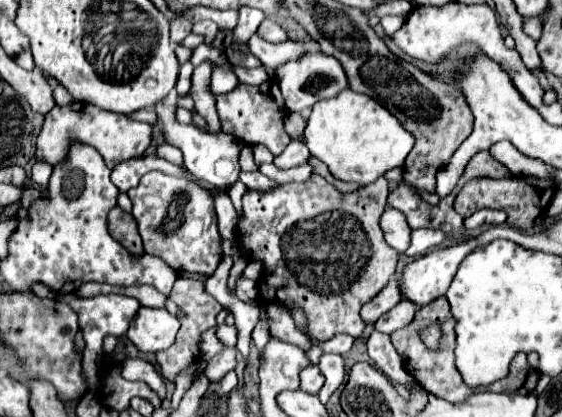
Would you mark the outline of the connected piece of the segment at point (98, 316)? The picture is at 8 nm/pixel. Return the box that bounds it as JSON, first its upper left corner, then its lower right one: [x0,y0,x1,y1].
[59,295,139,389]

